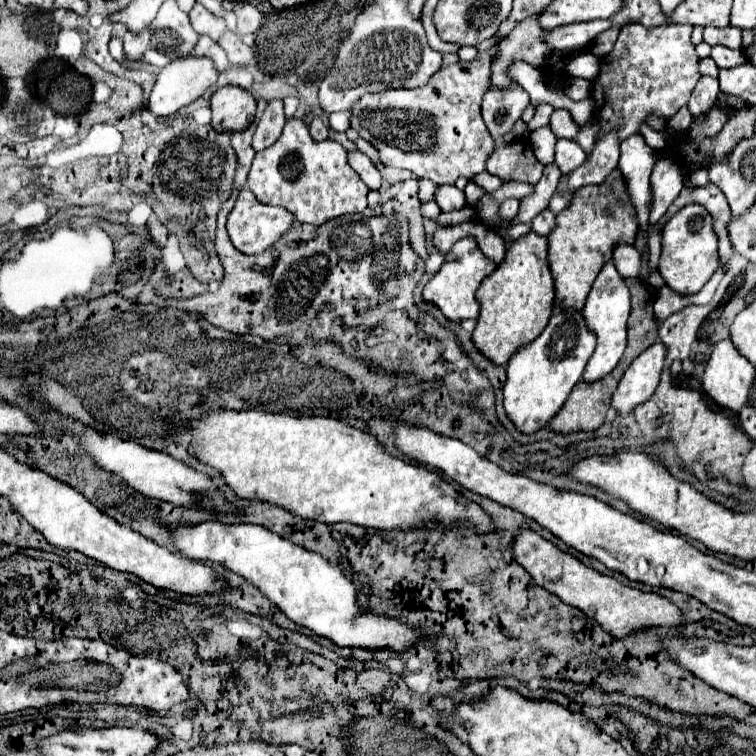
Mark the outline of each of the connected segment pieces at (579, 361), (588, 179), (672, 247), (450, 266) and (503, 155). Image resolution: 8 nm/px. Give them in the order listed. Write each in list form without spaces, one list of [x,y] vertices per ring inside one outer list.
[[[554,312],[544,332],[516,352],[506,364],[504,410],[522,434],[534,434],[560,412],[572,388],[582,380],[588,358],[596,346],[596,336],[586,328],[580,312]]]
[[[608,132],[604,138],[600,138],[594,144],[594,150],[590,158],[574,170],[570,176],[562,176],[558,192],[564,192],[566,188],[582,188],[588,184],[604,184],[608,180],[608,174],[618,166],[618,134]]]
[[[700,204],[684,206],[662,228],[662,256],[658,266],[660,276],[680,296],[692,296],[702,290],[702,286],[716,272],[718,264],[718,238],[712,230],[708,210]]]
[[[464,238],[452,246],[452,250],[446,254],[444,264],[440,272],[424,286],[422,300],[430,302],[440,308],[440,312],[450,320],[450,322],[462,322],[470,318],[478,318],[480,314],[480,304],[474,298],[474,292],[478,290],[480,282],[490,276],[496,270],[496,264],[488,260],[480,250],[478,244],[472,238]]]
[[[516,140],[506,146],[498,146],[488,162],[486,170],[498,176],[502,182],[528,182],[536,184],[544,172],[544,166],[536,160],[528,142]]]

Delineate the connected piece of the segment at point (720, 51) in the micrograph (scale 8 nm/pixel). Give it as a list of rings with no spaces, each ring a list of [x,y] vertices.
[[[714,46],[712,48],[712,60],[718,64],[718,68],[734,68],[744,62],[748,62],[742,54],[742,50],[732,50],[726,46]]]

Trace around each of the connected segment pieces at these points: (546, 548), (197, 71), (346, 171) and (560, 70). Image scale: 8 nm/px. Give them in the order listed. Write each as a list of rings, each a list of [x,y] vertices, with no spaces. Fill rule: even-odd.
[[[522,530],[514,538],[514,554],[516,554],[516,562],[526,568],[526,572],[534,578],[536,584],[556,594],[562,602],[582,610],[584,614],[588,614],[588,618],[600,622],[600,626],[608,630],[608,634],[612,634],[614,638],[628,638],[638,630],[652,626],[676,628],[686,624],[684,614],[670,600],[654,592],[642,592],[624,586],[622,582],[584,566],[580,560],[570,556],[568,552],[562,552],[552,542],[544,540],[532,530]]]
[[[180,58],[164,66],[156,78],[156,84],[148,96],[148,102],[142,106],[142,110],[148,110],[160,118],[168,118],[176,114],[180,108],[192,104],[198,100],[218,78],[218,72],[214,68],[214,62],[210,58]]]
[[[290,118],[278,142],[256,154],[248,176],[248,188],[260,202],[284,206],[296,216],[298,222],[314,226],[322,226],[324,222],[344,214],[364,212],[366,194],[370,190],[350,168],[342,144],[334,140],[312,140],[308,126],[300,118]]]
[[[528,16],[526,20],[522,20],[520,24],[516,24],[516,28],[510,32],[508,38],[504,38],[500,44],[498,44],[498,52],[496,52],[496,58],[492,60],[492,74],[490,74],[490,86],[492,88],[498,88],[498,90],[506,90],[508,86],[514,84],[514,80],[510,78],[508,74],[508,68],[510,64],[514,64],[516,60],[522,60],[522,62],[528,62],[540,70],[546,72],[546,76],[556,76],[560,80],[566,80],[566,62],[570,62],[572,58],[584,54],[584,48],[576,48],[576,50],[568,50],[568,52],[556,52],[552,50],[546,42],[544,42],[544,36],[548,34],[548,30],[544,30],[538,22],[538,16]]]

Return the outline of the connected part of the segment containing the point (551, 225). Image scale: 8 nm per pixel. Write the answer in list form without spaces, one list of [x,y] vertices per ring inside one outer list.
[[[544,210],[542,214],[538,214],[538,218],[534,218],[532,222],[532,230],[540,236],[548,236],[550,230],[556,228],[556,214],[550,210]]]

